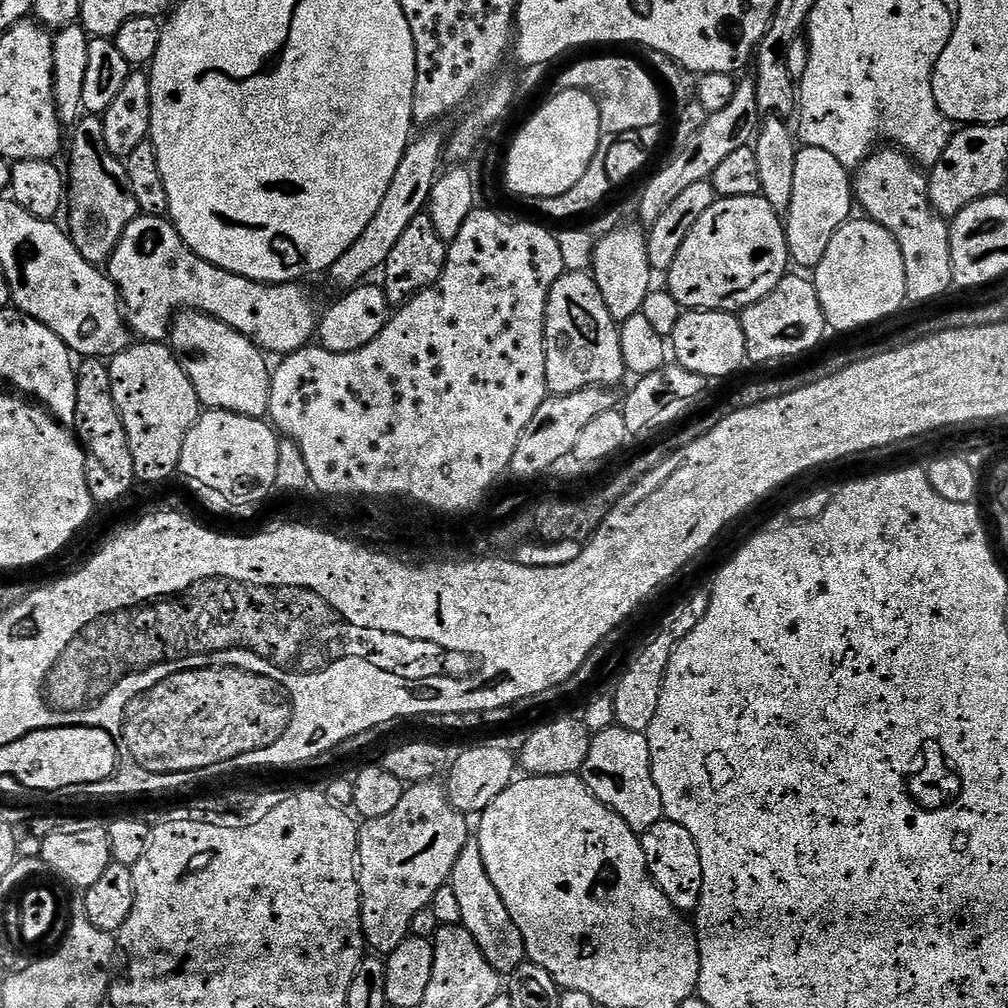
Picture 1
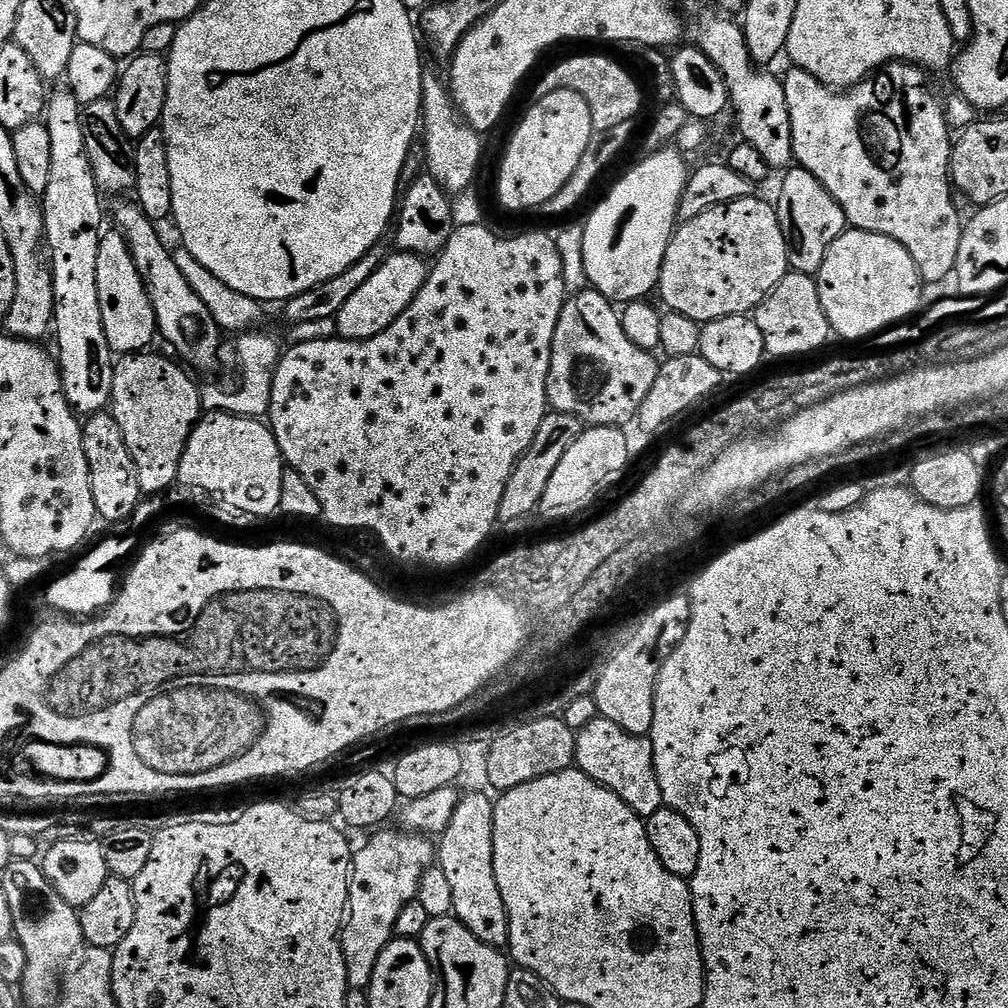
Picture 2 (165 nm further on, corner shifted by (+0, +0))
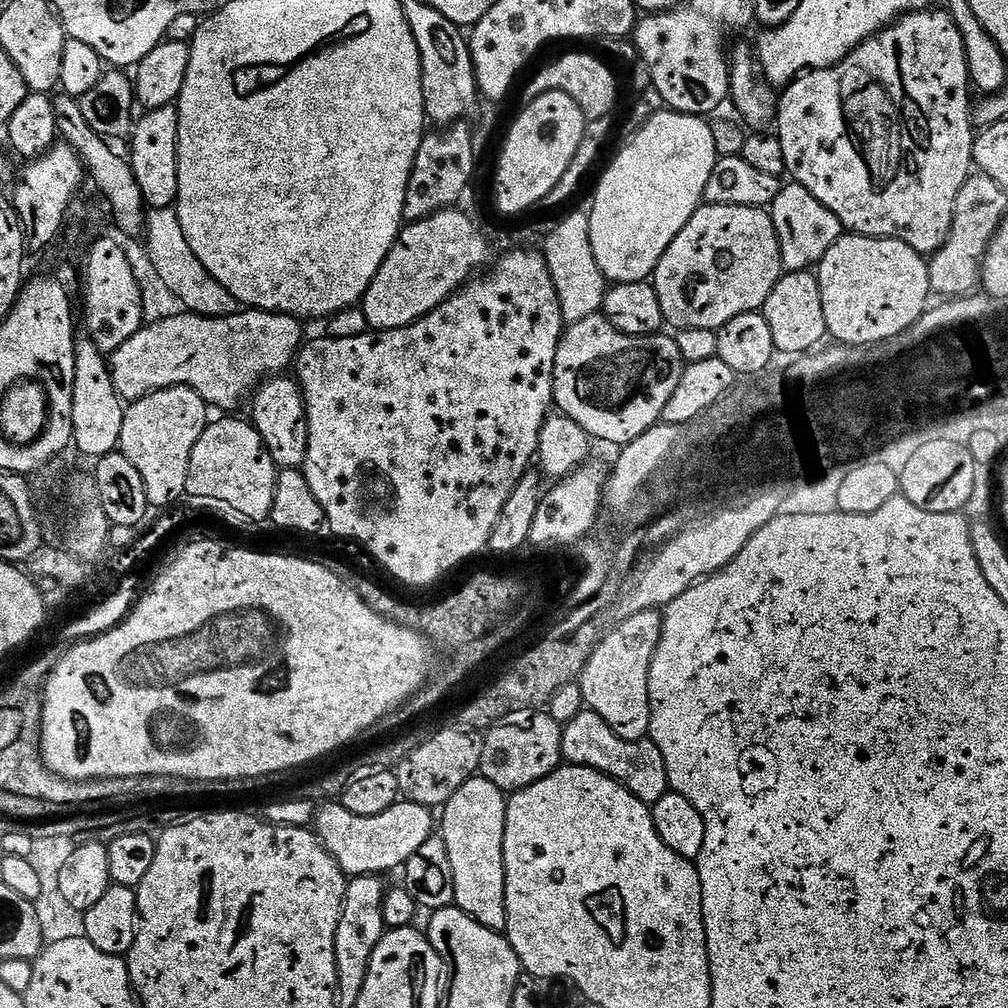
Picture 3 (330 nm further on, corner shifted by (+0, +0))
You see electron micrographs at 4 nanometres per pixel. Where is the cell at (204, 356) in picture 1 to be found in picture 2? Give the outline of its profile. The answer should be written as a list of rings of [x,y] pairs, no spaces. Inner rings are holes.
[[[121,201],[122,204],[116,210],[117,225],[115,224],[115,227],[124,237],[128,253],[134,258],[138,278],[142,278],[146,294],[154,306],[159,335],[162,340],[164,336],[165,342],[177,352],[175,355],[189,369],[201,368],[202,371],[208,372],[220,360],[222,330],[218,322],[214,322],[210,310],[206,310],[202,298],[194,294],[194,286],[186,282],[186,274],[178,270],[178,262],[173,249],[171,247],[168,249],[164,245],[164,240],[160,237],[159,230],[156,229],[159,227],[150,218],[146,218],[146,214],[138,204],[126,201]]]

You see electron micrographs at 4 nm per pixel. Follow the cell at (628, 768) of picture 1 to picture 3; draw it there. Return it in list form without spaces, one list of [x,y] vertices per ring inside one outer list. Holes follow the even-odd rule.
[[[583,710],[562,728],[562,757],[568,764],[583,768],[593,768],[617,780],[624,788],[629,788],[643,804],[654,805],[668,791],[668,771],[662,758],[662,750],[651,739],[627,740],[618,738],[598,714]]]

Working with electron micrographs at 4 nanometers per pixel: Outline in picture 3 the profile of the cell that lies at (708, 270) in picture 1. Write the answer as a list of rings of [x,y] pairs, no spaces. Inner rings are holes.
[[[704,204],[694,218],[686,222],[678,238],[670,242],[666,254],[662,254],[656,271],[650,277],[650,283],[658,294],[664,319],[669,325],[673,324],[673,329],[719,330],[730,322],[730,318],[738,318],[738,314],[761,311],[781,275],[778,234],[771,215],[765,209]]]

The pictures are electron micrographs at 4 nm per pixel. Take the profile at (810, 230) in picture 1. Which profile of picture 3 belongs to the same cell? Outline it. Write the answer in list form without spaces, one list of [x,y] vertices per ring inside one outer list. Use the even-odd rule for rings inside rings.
[[[788,182],[783,185],[770,205],[770,215],[774,222],[774,230],[778,234],[780,243],[780,263],[784,272],[802,272],[819,265],[820,260],[838,242],[842,235],[842,229],[838,218],[810,190],[806,190],[800,184]]]

